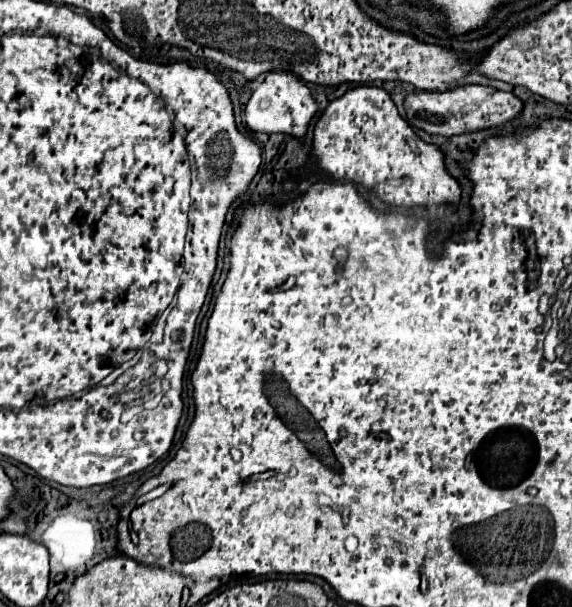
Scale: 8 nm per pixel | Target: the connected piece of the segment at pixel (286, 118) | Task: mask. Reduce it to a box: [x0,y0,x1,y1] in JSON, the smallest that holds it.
[245,72,317,142]

